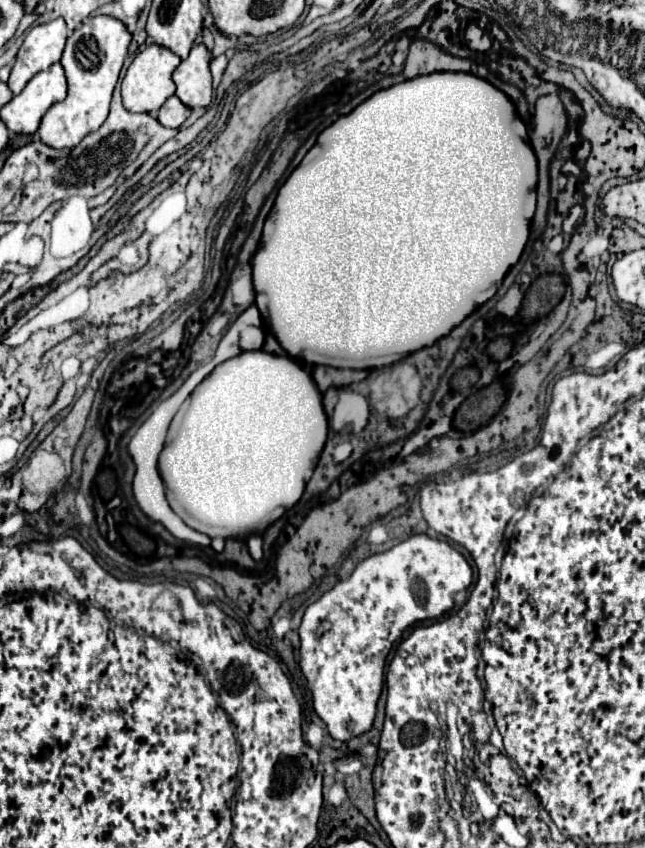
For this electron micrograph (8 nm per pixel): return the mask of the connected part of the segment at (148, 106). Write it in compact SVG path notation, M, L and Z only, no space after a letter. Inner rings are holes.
M149 45L145 47L129 65L125 79L121 83L121 95L123 95L123 105L131 113L157 113L161 105L175 93L175 83L171 79L173 69L181 63L181 59L171 53L171 49L161 47L161 45Z

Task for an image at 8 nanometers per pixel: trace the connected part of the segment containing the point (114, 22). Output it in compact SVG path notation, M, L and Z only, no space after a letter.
M95 15L79 29L73 31L73 35L67 39L61 57L61 65L65 69L67 83L69 83L69 93L65 101L55 103L45 113L39 127L39 135L43 143L55 149L63 149L63 147L71 149L79 145L79 141L87 133L97 131L103 125L103 121L109 115L111 93L119 79L123 61L127 57L129 43L131 43L131 33L119 19L111 15Z

